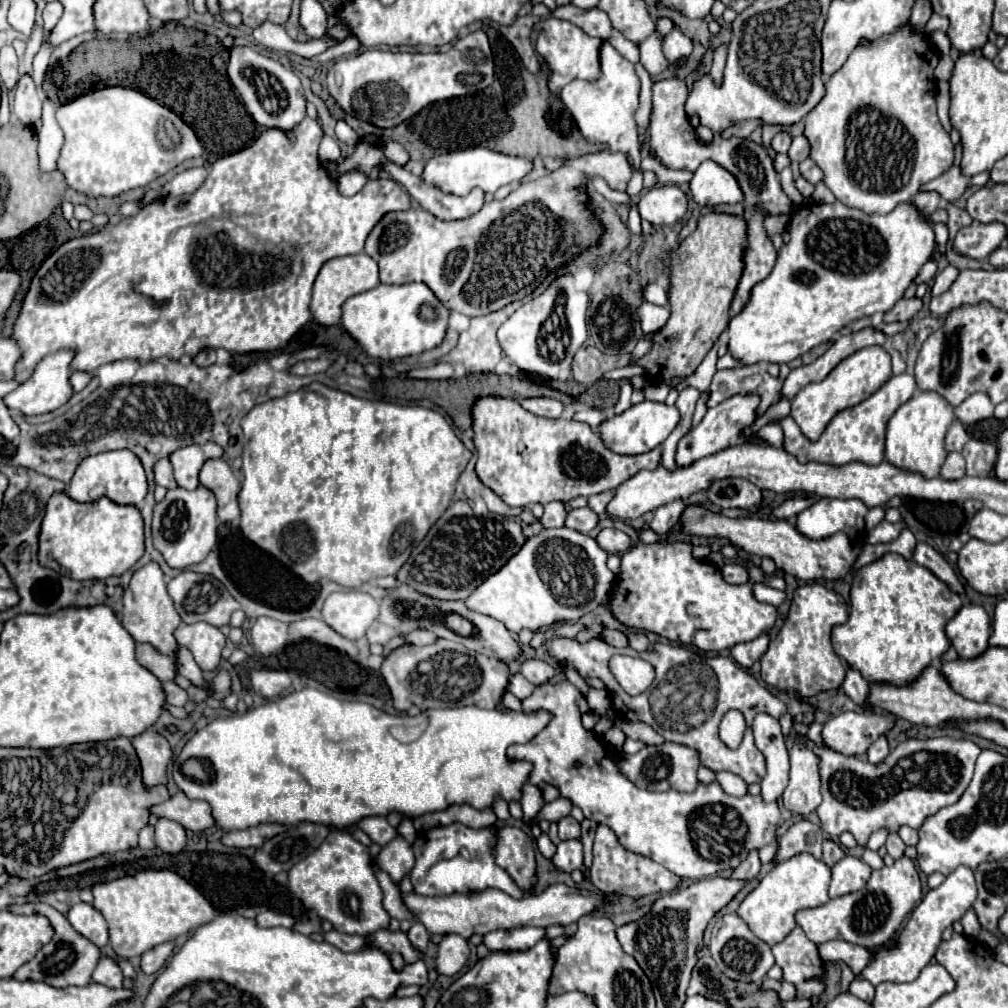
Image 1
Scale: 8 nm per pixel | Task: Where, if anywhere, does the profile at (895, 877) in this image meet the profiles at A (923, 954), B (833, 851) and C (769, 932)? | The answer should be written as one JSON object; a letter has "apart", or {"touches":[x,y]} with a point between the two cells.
{"A":{"touches":[906,919]},"B":"apart","C":{"touches":[808,907]}}

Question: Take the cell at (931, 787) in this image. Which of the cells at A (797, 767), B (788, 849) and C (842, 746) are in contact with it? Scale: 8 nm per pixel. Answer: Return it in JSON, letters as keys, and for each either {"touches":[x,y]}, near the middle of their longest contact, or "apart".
{"A":{"touches":[818,770]},"B":{"touches":[821,828]},"C":{"touches":[843,753]}}

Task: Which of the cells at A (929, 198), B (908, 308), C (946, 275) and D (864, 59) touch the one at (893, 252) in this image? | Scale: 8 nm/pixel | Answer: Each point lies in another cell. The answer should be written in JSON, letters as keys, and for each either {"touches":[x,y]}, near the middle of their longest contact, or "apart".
{"A":{"touches":[919,211]},"B":{"touches":[893,305]},"C":"apart","D":{"touches":[871,213]}}

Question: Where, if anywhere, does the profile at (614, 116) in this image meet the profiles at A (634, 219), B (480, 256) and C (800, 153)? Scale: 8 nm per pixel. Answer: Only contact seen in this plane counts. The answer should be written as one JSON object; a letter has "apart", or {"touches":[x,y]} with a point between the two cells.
{"A":"apart","B":{"touches":[620,151]},"C":"apart"}

